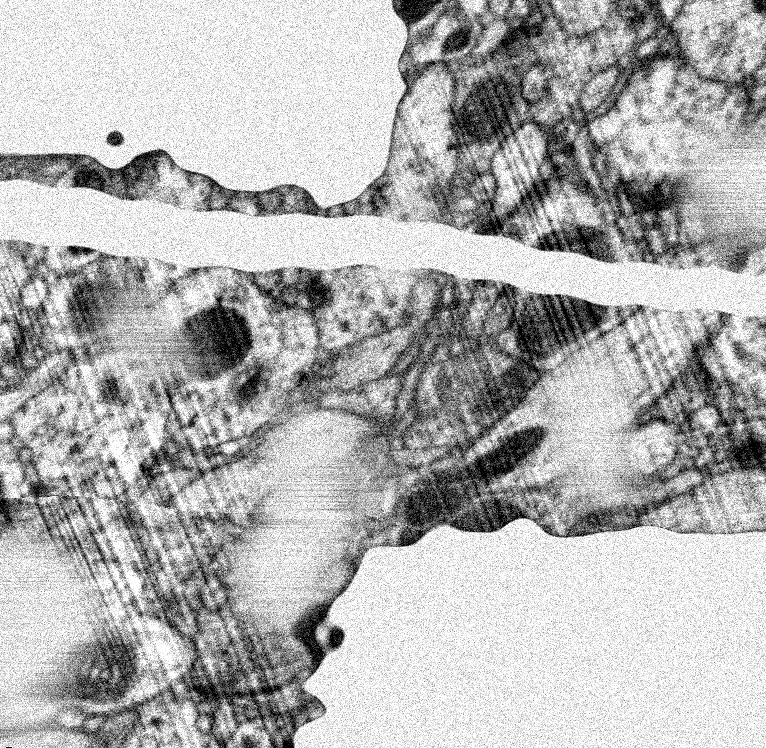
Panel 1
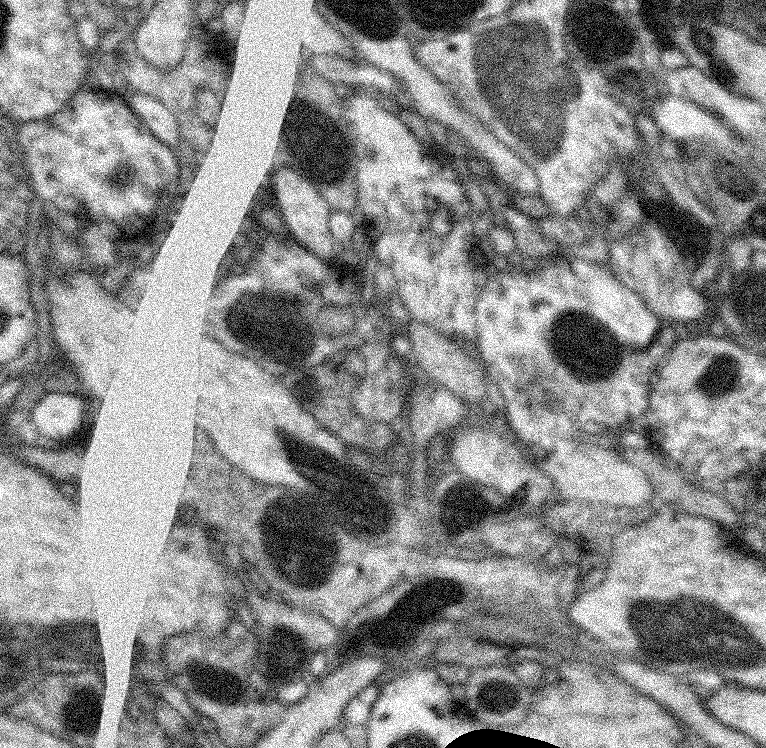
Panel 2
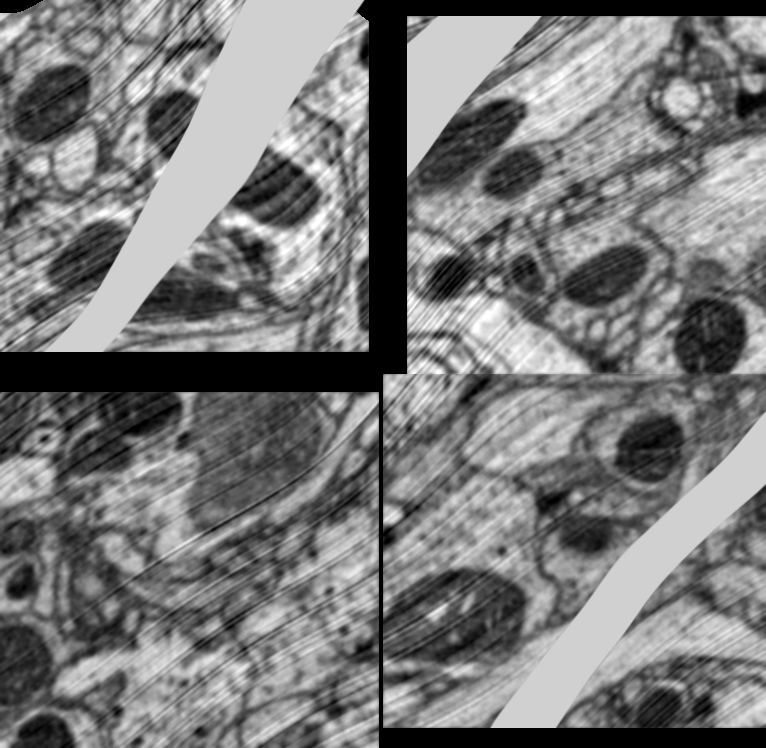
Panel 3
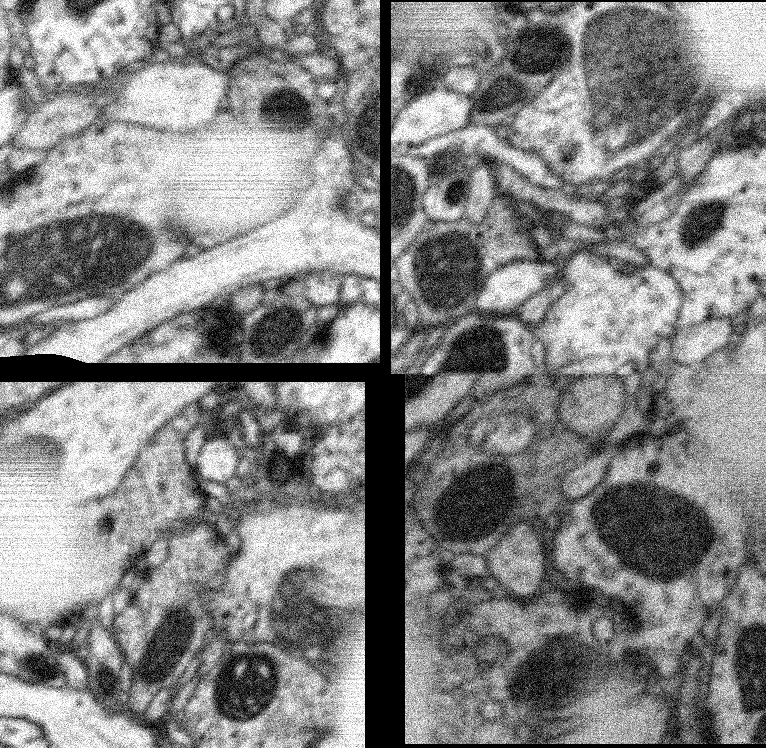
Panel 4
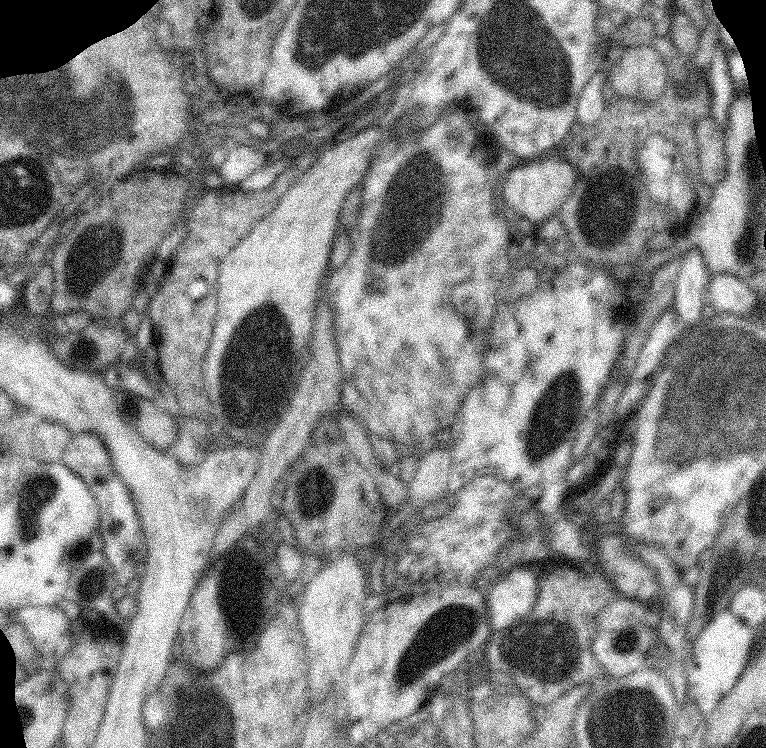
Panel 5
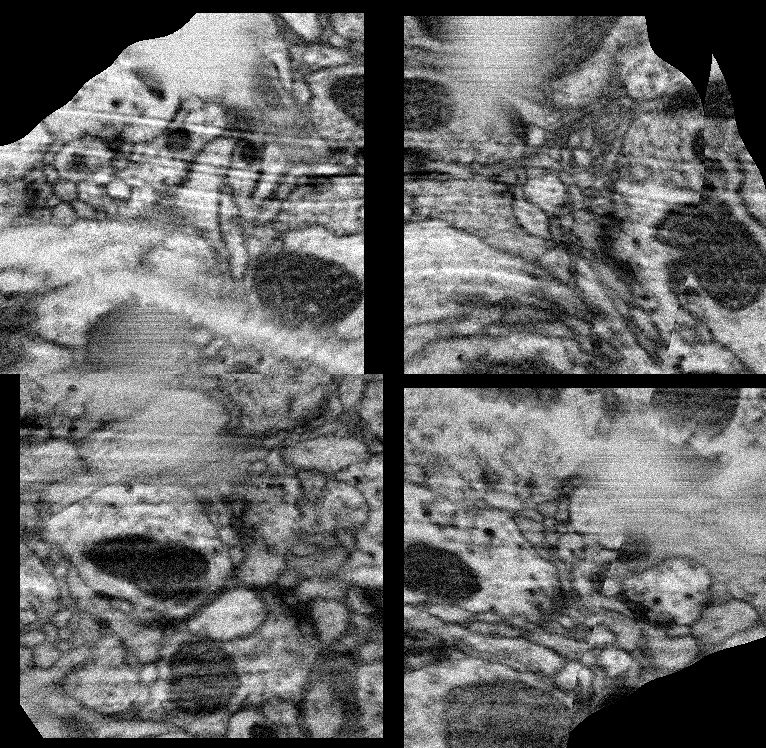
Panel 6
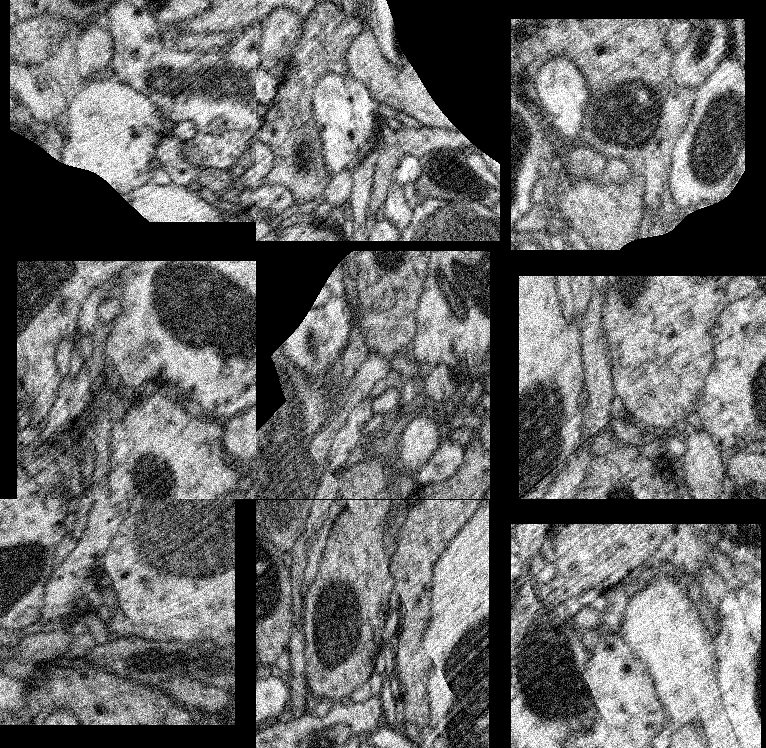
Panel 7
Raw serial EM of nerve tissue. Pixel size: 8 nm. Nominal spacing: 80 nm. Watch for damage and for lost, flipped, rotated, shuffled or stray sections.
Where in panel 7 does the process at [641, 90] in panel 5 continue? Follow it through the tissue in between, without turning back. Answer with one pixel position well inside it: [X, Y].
[282, 29]

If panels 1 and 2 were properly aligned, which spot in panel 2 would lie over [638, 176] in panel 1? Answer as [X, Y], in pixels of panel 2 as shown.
[125, 204]

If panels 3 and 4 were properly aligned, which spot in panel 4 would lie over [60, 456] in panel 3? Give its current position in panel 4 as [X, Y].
[478, 93]

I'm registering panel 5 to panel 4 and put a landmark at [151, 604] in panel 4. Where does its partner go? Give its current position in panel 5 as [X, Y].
[128, 266]

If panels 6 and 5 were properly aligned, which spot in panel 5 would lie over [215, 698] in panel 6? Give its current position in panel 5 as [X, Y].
[569, 652]

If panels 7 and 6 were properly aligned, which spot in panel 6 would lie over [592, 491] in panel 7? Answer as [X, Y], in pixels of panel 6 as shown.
[269, 367]

